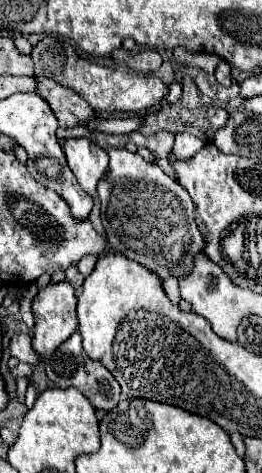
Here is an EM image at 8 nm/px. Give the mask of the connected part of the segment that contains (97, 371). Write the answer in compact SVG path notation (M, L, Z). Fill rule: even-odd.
M75 331L69 341L61 343L61 345L55 349L53 357L47 359L43 365L45 365L47 377L49 377L57 387L61 387L61 389L65 389L65 387L77 387L77 389L93 403L95 409L111 411L113 407L117 407L119 397L121 397L119 383L115 381L115 377L113 377L101 363L97 363L97 361L89 359L89 355L85 355L85 351L83 351L83 347L81 347L81 335L79 335L79 331Z

